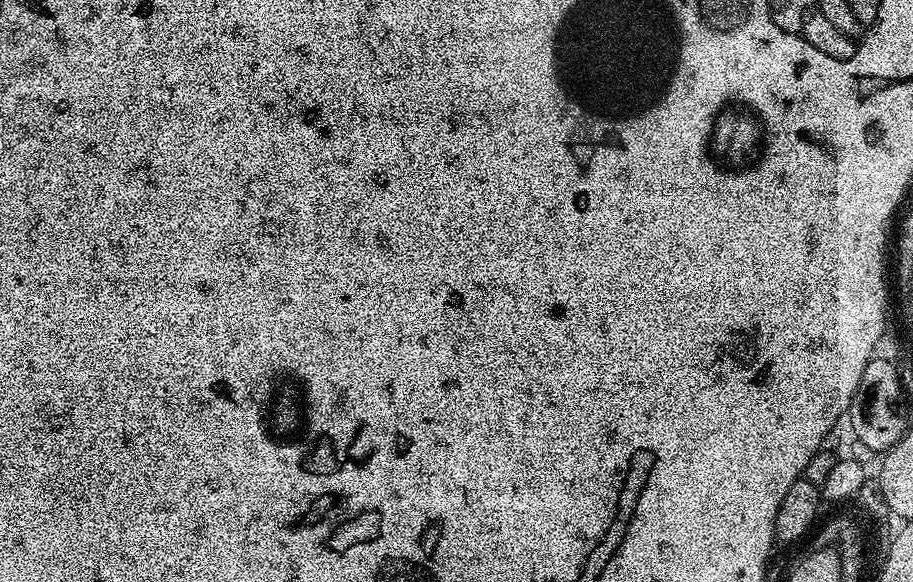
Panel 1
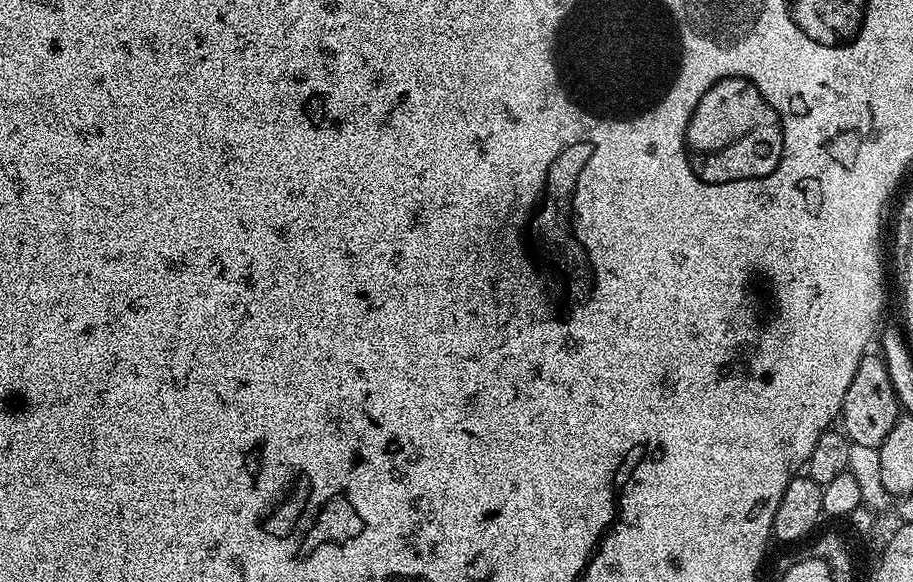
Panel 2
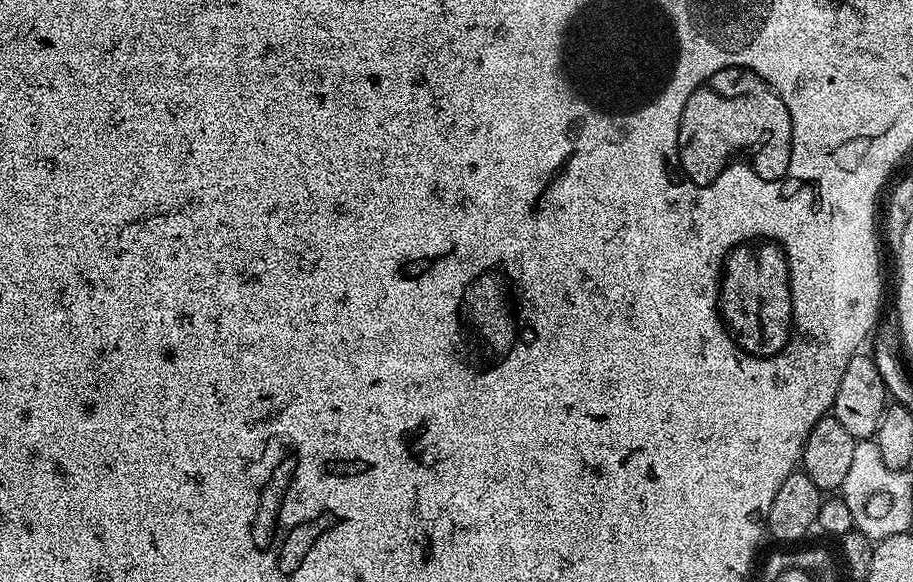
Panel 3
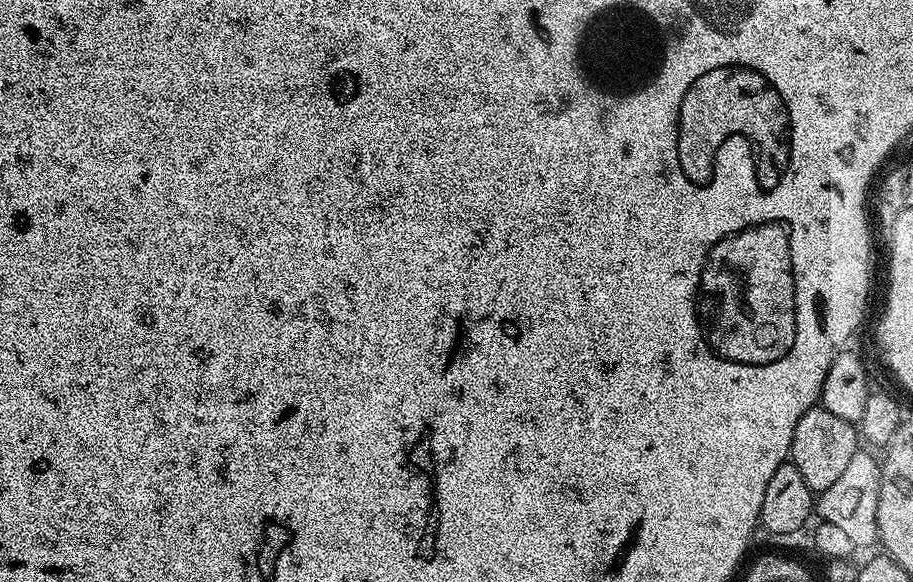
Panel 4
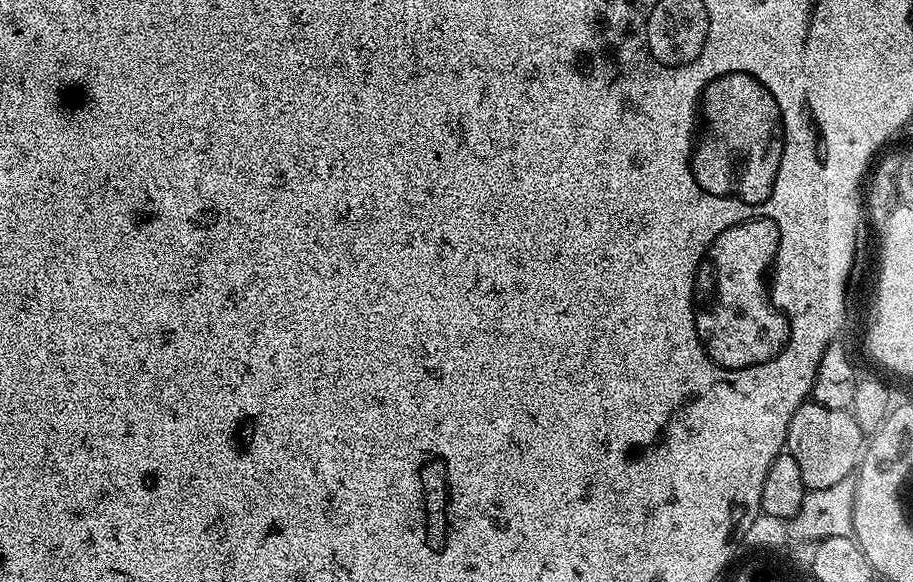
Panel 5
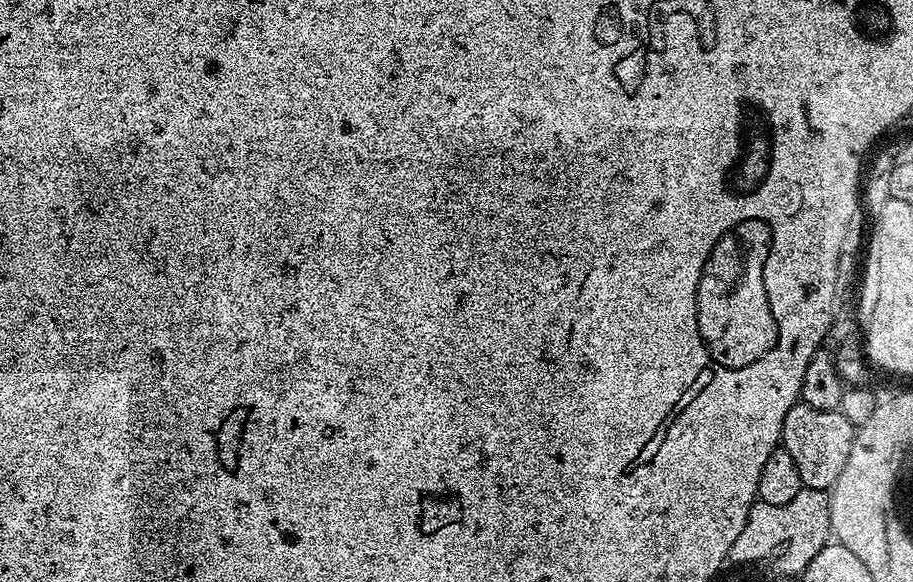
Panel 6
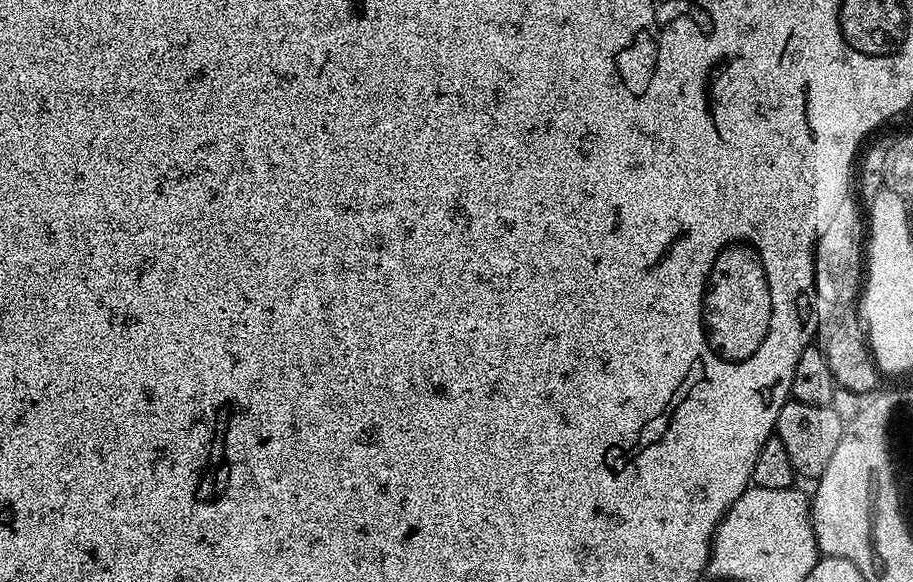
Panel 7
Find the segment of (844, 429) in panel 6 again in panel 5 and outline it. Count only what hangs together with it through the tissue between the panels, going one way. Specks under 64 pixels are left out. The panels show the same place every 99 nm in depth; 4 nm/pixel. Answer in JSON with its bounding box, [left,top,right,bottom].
[786,402,866,491]

